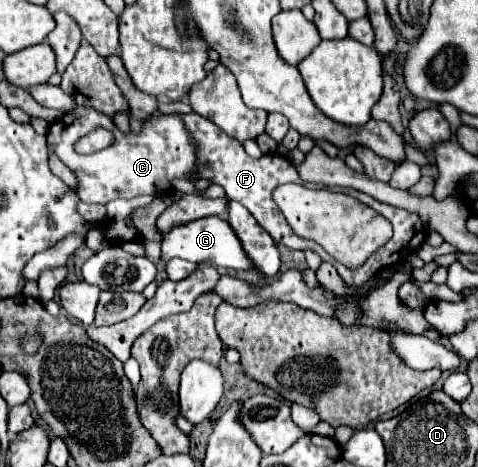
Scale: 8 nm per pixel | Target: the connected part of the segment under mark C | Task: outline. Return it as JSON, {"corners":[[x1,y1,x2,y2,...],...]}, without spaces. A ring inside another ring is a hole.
{"corners":[[79,105,75,107,75,113,67,113,59,121,49,125,46,139,47,144,53,146,57,157,77,175,77,193,79,199,85,203,107,205,109,201,119,197,133,199,139,195,163,195,173,191,173,179,195,179,197,175,197,143,177,113,151,115,147,121,143,121,139,133,123,133,105,113,95,113,95,109],[95,127,111,129,111,133,115,135,115,143,93,155,73,153,71,141,87,135]]}

